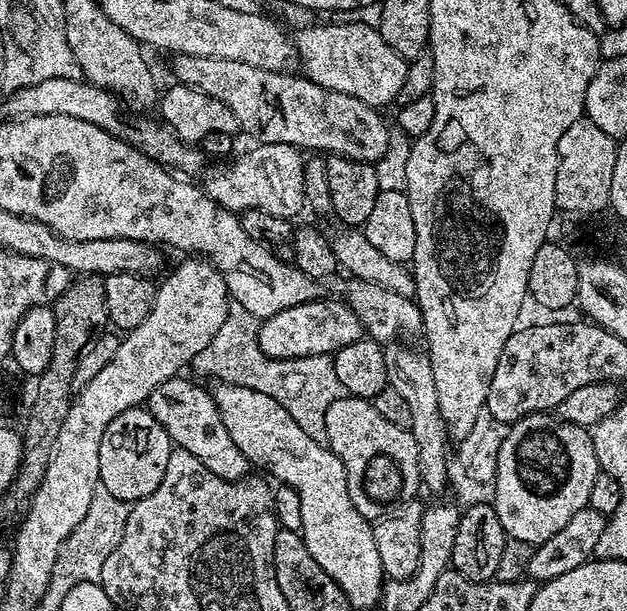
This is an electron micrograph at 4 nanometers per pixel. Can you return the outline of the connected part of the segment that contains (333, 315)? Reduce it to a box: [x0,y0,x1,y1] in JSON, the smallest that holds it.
[259,299,365,360]

